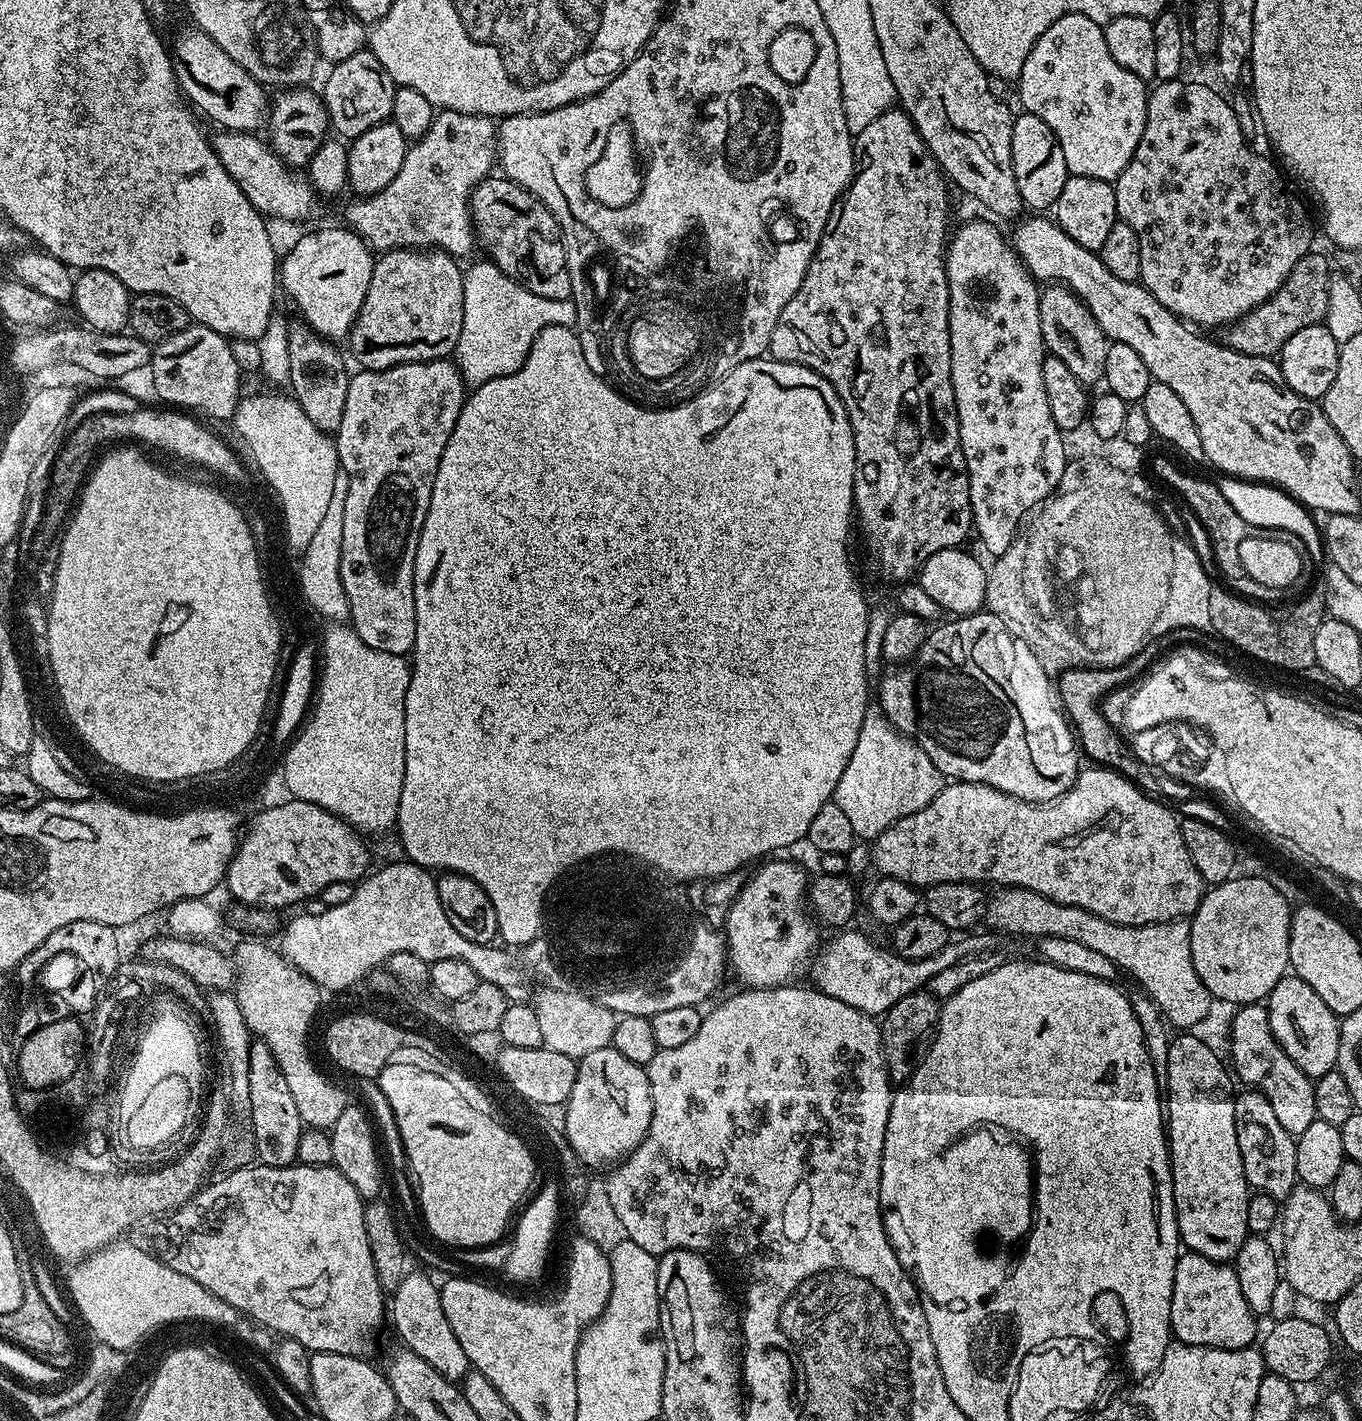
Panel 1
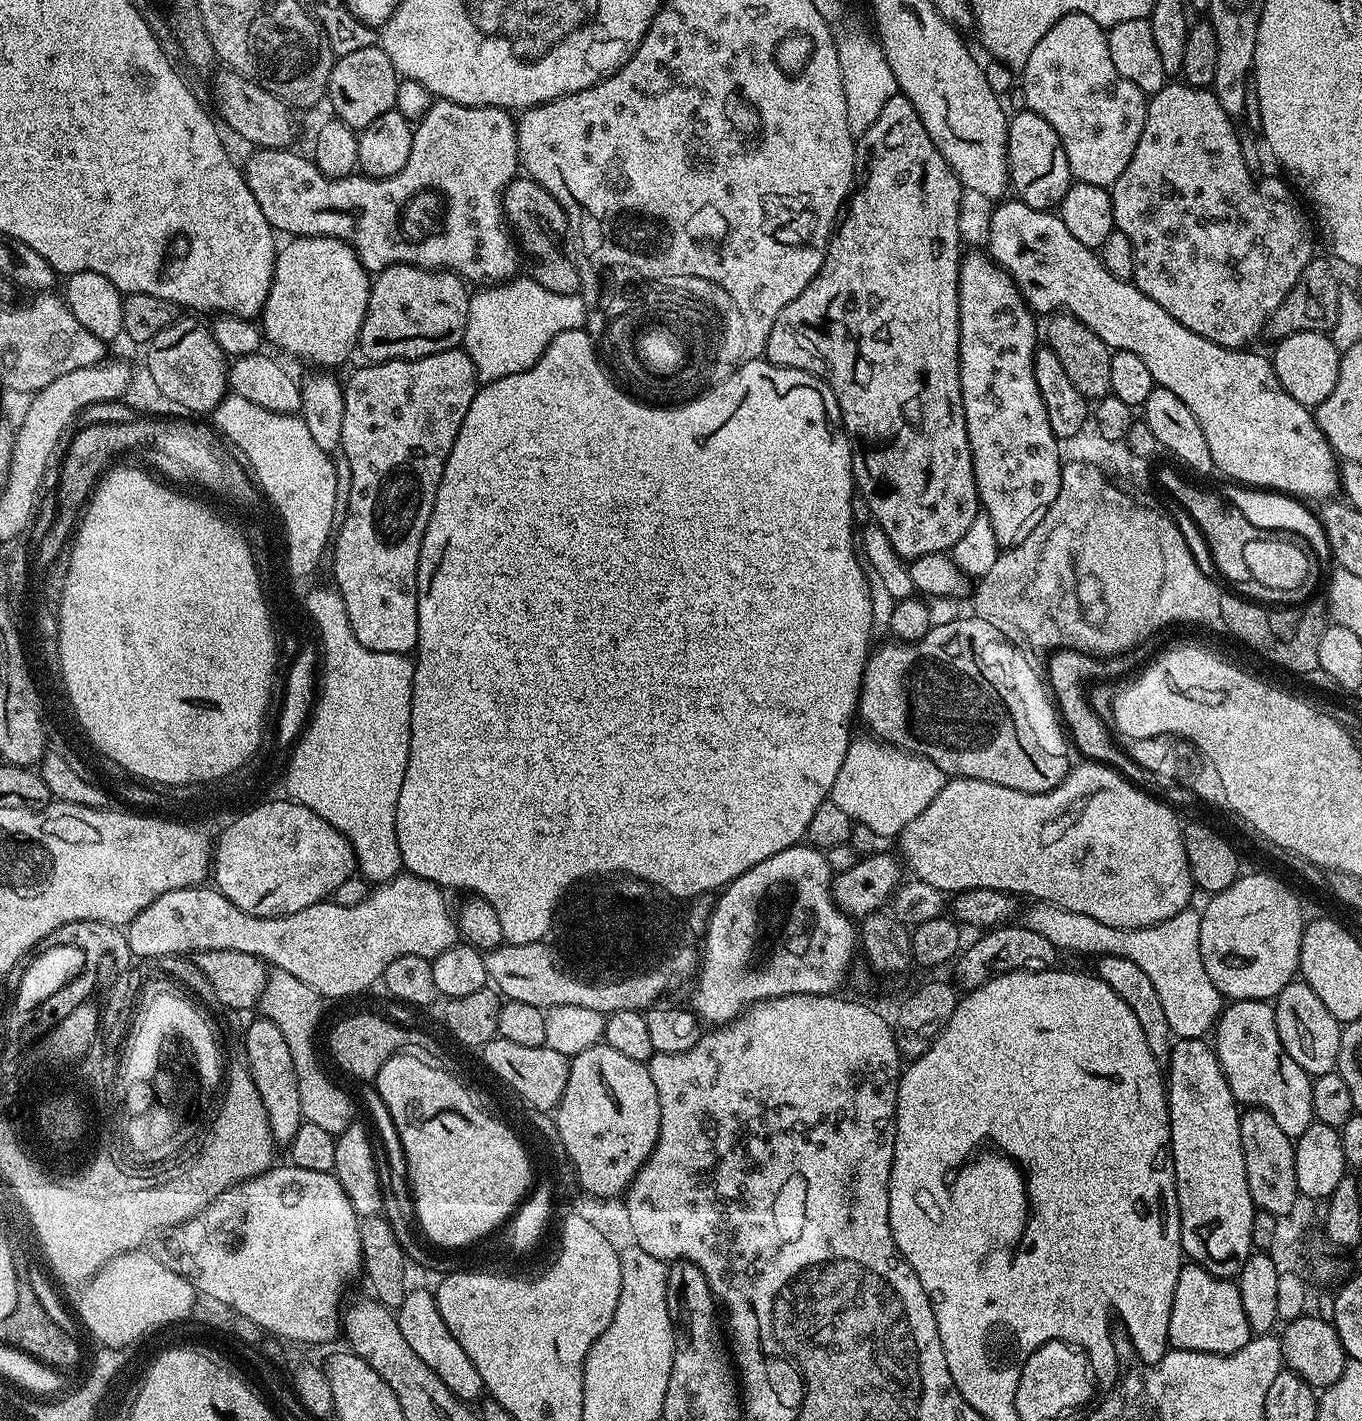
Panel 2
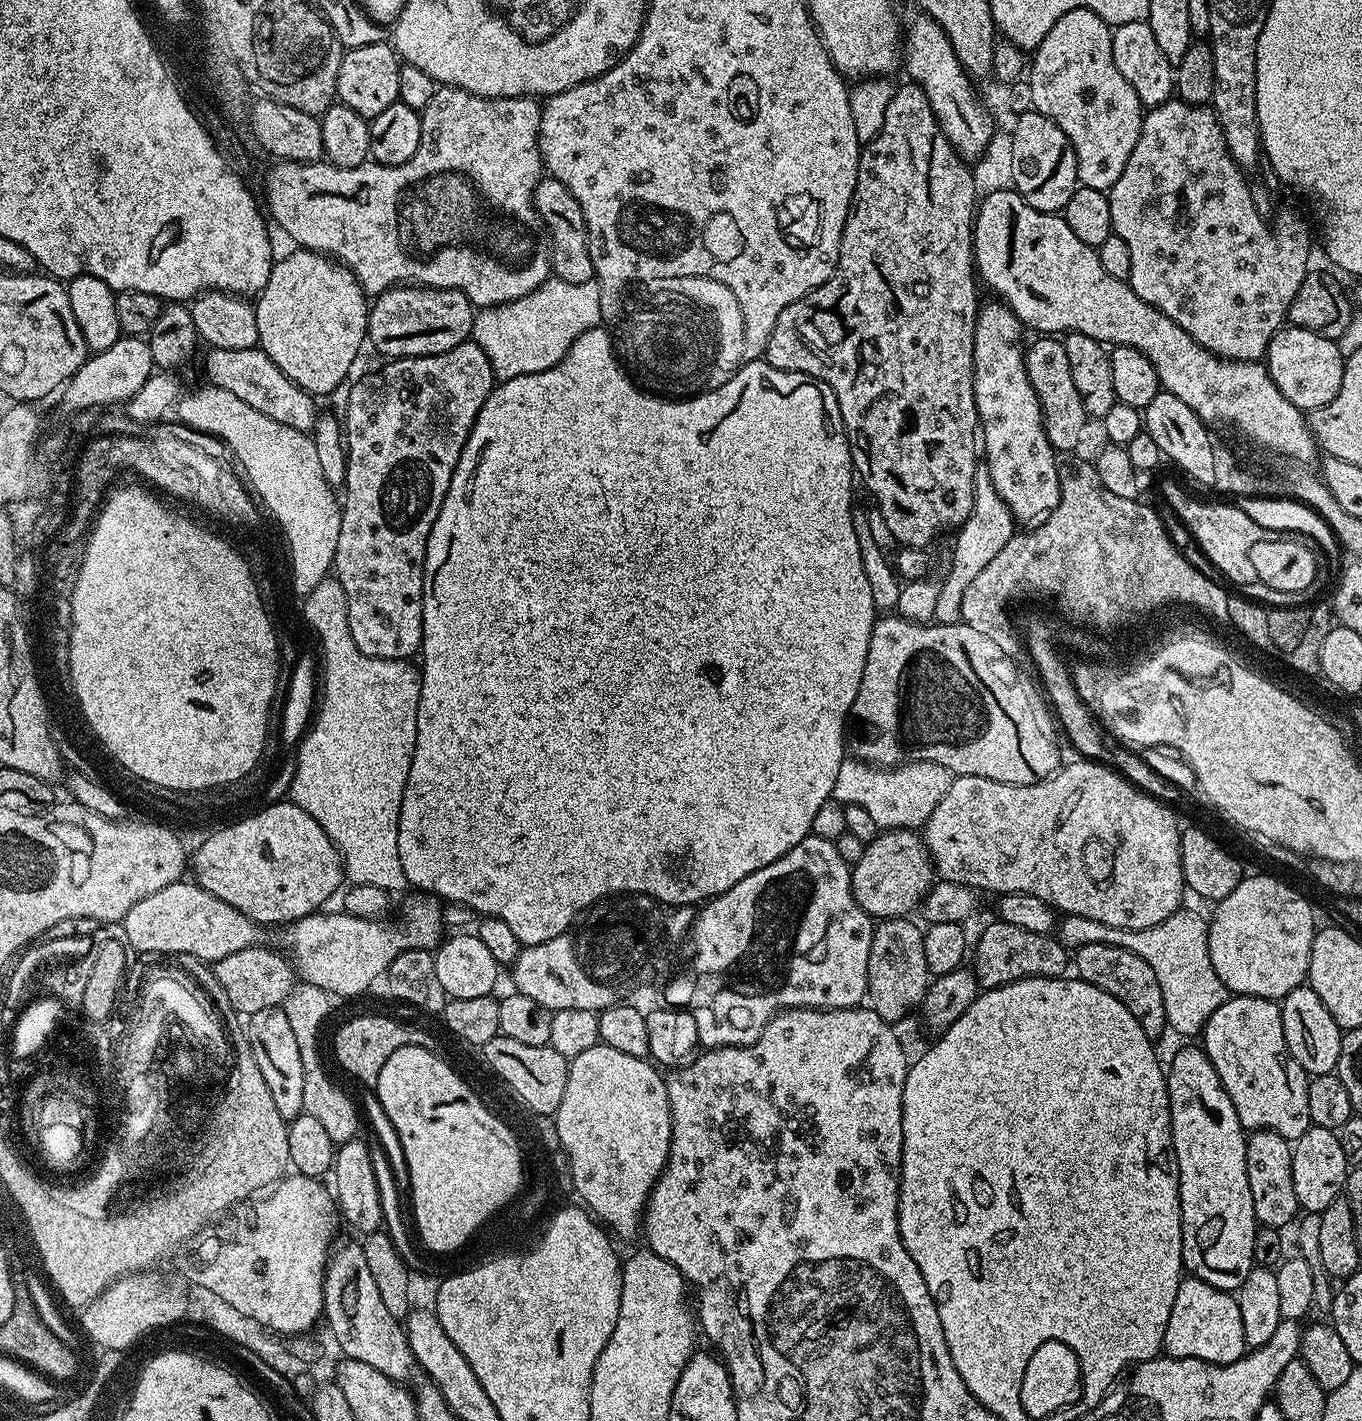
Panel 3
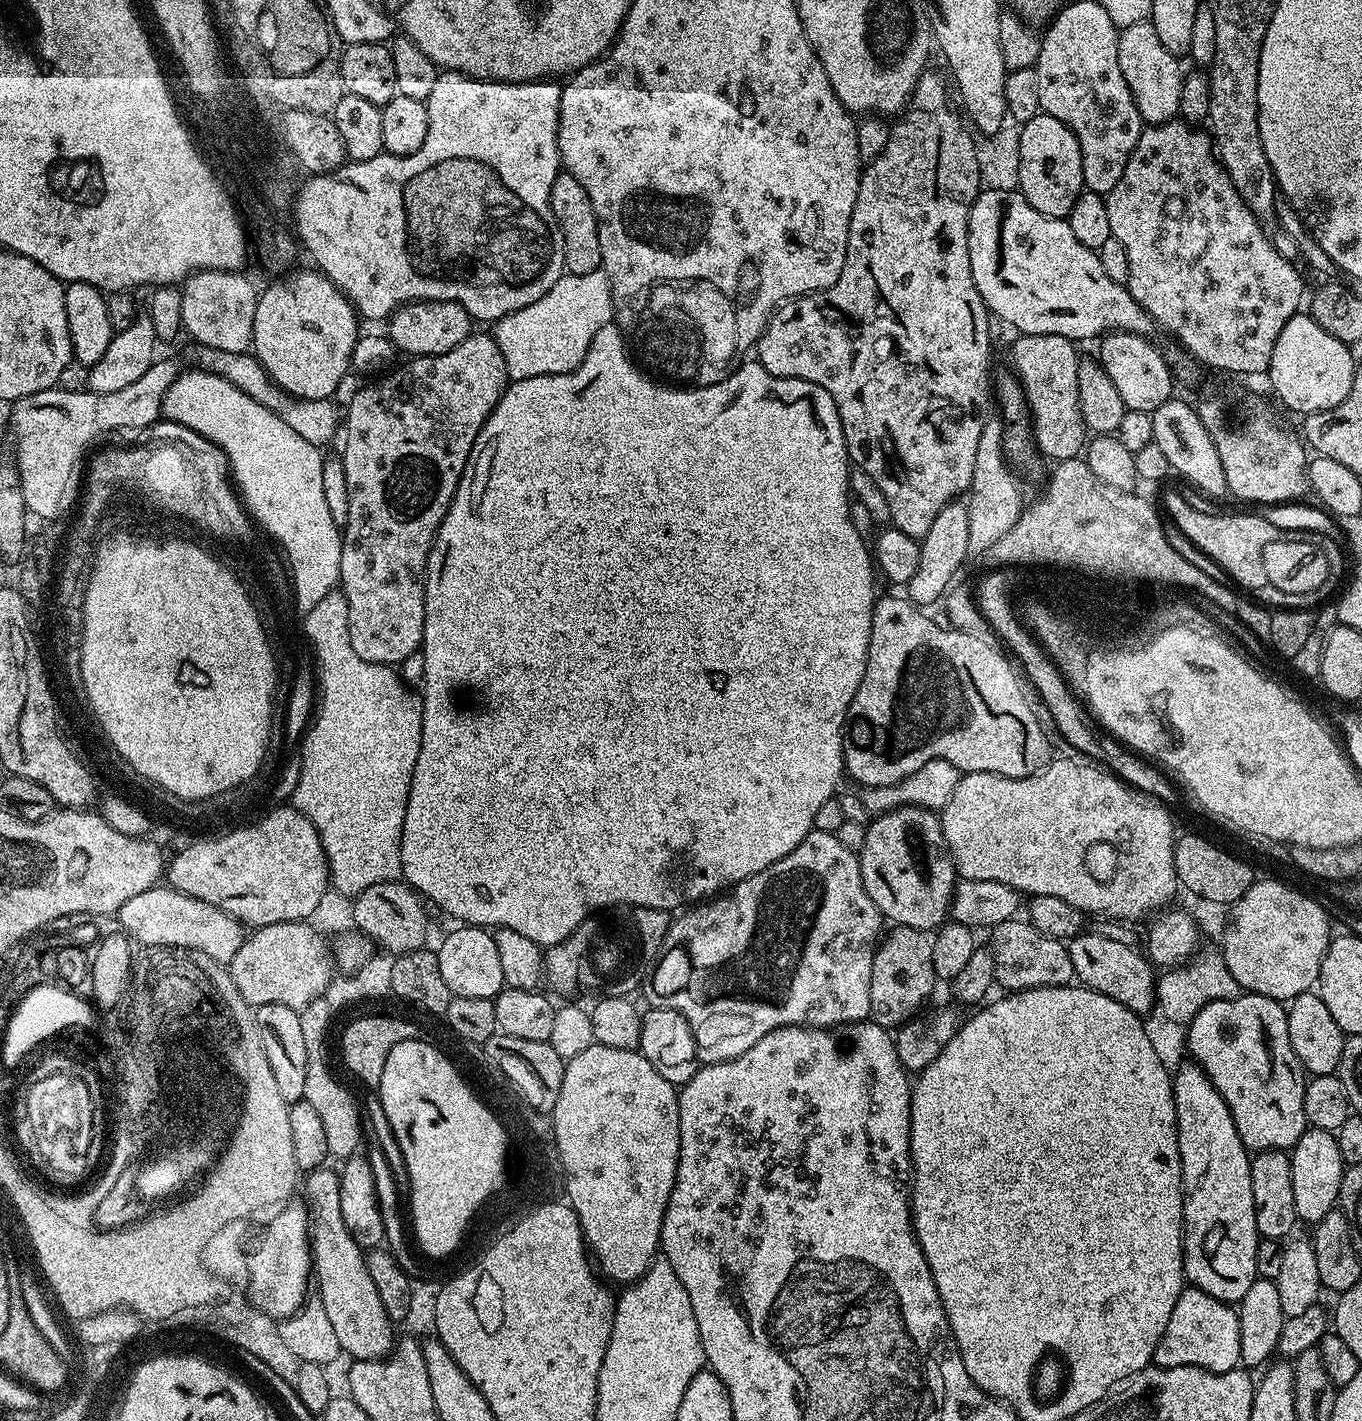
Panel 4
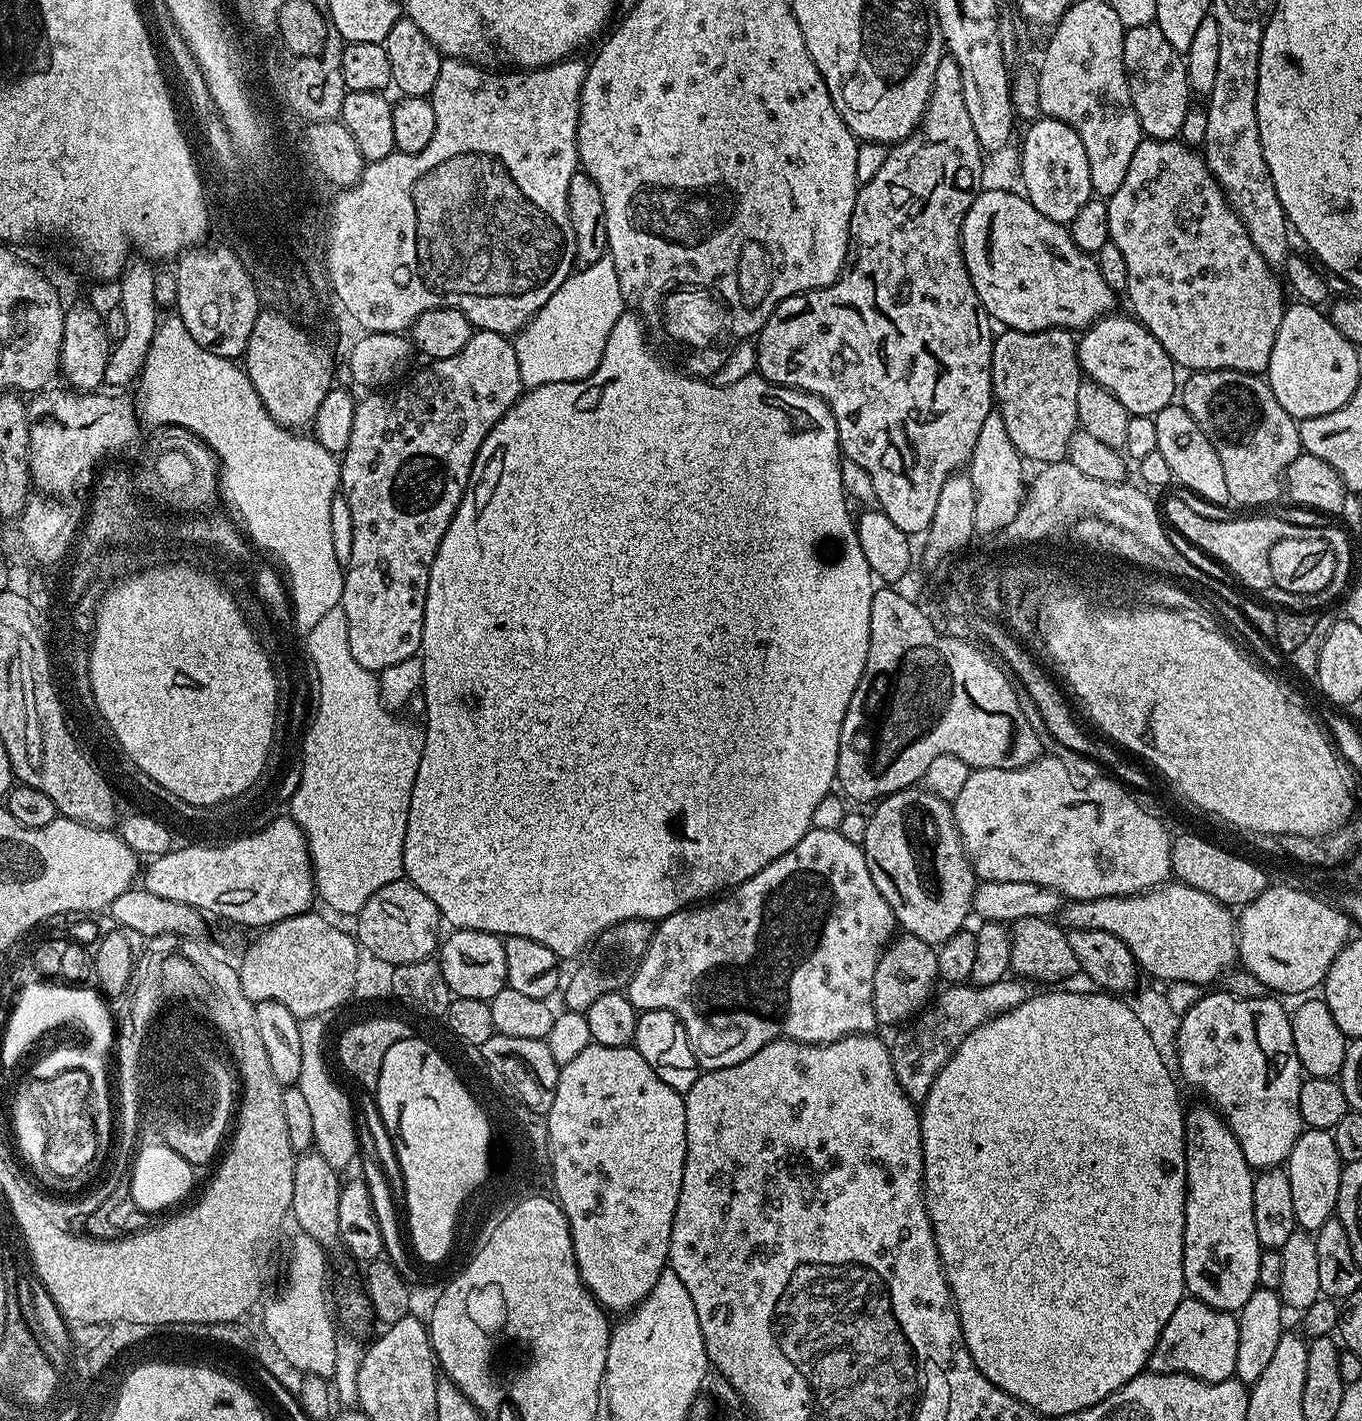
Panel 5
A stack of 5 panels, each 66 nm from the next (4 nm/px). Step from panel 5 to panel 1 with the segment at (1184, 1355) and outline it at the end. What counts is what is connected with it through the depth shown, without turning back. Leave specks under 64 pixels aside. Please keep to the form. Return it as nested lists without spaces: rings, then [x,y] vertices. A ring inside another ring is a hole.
[[[1185,1251],[1174,1270],[1174,1294],[1170,1302],[1173,1337],[1181,1344],[1207,1348],[1247,1348],[1256,1336],[1257,1313],[1246,1306],[1242,1285],[1231,1263],[1211,1260]]]

